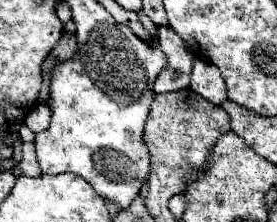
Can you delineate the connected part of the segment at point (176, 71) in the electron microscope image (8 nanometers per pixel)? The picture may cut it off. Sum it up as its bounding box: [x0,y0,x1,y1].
[155,28,193,92]

